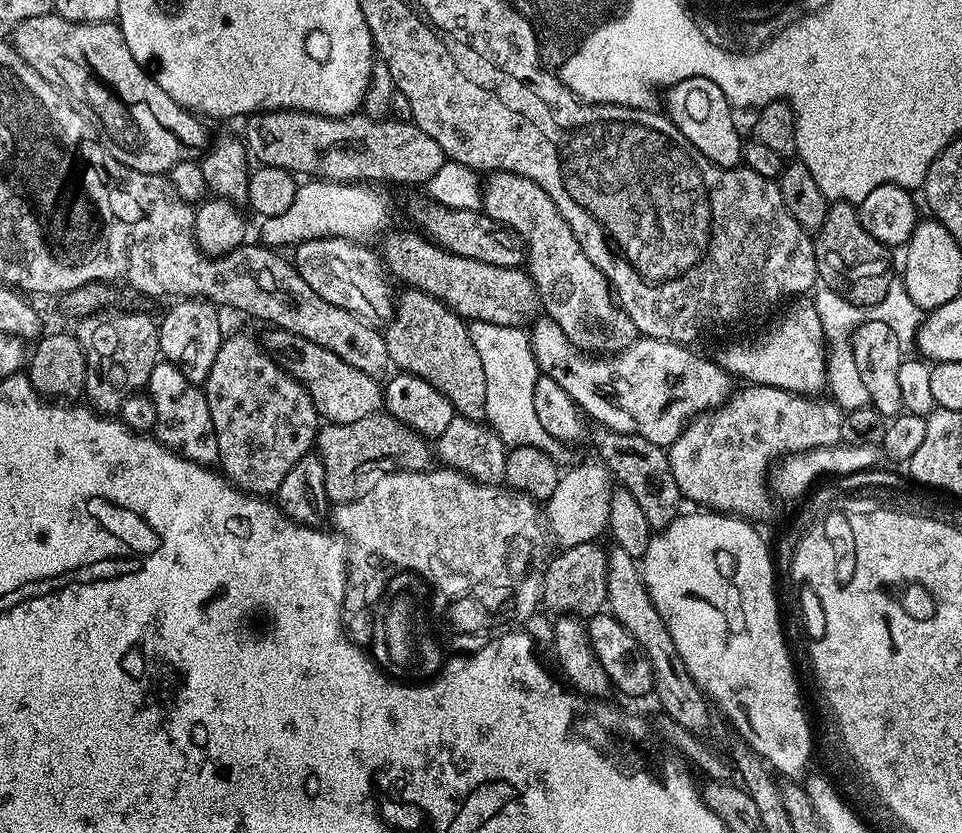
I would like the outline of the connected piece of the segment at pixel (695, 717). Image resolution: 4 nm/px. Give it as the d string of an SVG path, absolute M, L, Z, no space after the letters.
M612 546L607 549L608 581L606 594L608 595L607 611L638 642L644 651L644 657L650 662L654 674L654 697L661 704L662 712L672 717L679 725L697 734L704 734L708 728L708 708L710 701L704 691L690 678L690 670L686 670L686 662L682 662L682 654L678 654L678 646L674 646L674 638L670 638L670 630L666 630L666 622L662 622L662 614L654 606L644 585L641 565L637 557L626 554L626 550Z

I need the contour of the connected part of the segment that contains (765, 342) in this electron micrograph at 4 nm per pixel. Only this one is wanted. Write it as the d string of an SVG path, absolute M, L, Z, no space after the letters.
M796 298L788 306L753 344L726 349L722 367L729 376L741 376L749 385L765 384L778 390L815 397L825 391L828 383L828 357L822 322L811 299Z

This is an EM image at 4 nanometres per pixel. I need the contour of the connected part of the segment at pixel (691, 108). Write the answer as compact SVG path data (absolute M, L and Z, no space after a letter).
M686 78L682 82L671 85L668 92L668 109L666 115L668 119L686 134L686 138L710 162L714 162L723 168L735 168L741 163L745 141L740 140L740 132L736 129L734 109L728 103L726 94L710 82L710 78Z

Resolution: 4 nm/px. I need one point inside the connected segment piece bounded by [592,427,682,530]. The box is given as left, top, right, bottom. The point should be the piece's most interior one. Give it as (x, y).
(642, 468)

